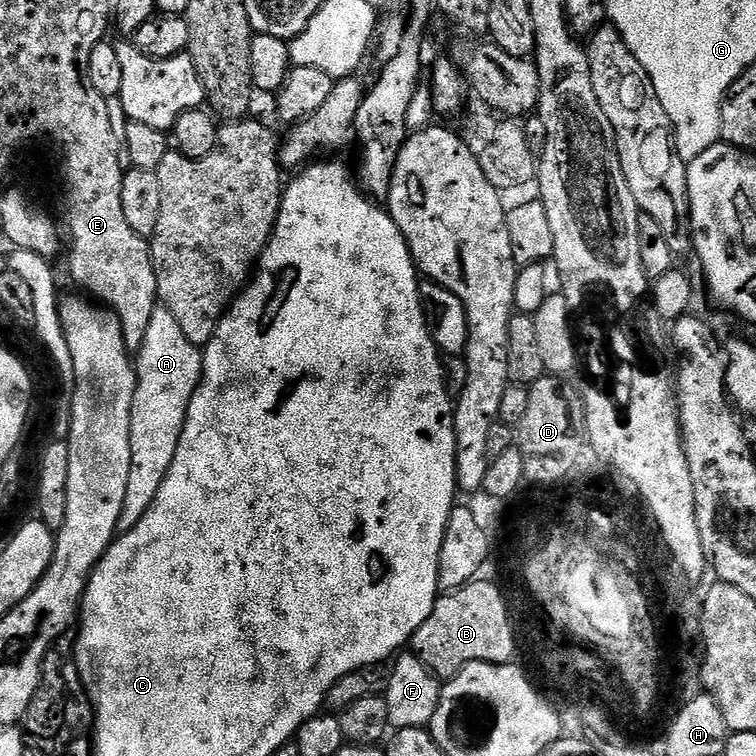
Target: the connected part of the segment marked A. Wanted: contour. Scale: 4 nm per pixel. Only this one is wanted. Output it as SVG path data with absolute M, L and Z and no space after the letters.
M163 306L154 310L150 317L150 326L146 326L146 336L142 338L142 346L134 356L136 369L136 393L132 399L130 414L130 478L126 481L126 502L122 502L122 514L118 514L117 533L128 532L138 524L142 514L150 510L150 502L158 498L158 490L162 490L162 482L174 462L174 454L178 450L178 438L182 438L182 430L186 422L186 410L190 398L194 398L194 390L200 381L204 369L203 351L186 334L182 334L182 326L178 326L174 314Z

